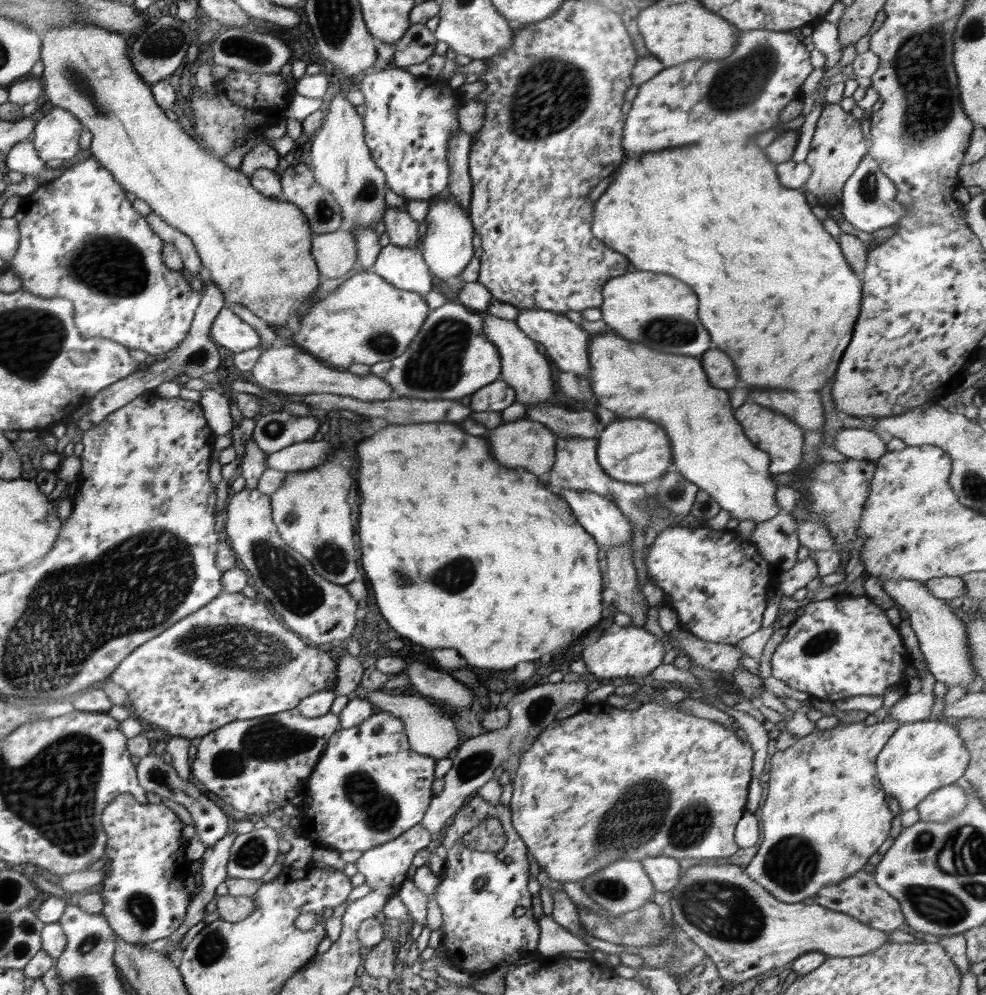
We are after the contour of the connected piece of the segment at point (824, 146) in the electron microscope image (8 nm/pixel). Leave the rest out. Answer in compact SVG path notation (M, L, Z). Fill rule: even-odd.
M839 103L823 105L812 137L811 148L805 159L805 163L812 170L806 186L816 196L818 202L831 208L840 205L844 183L866 156L868 148L868 140L864 138L861 126L851 112L842 110Z

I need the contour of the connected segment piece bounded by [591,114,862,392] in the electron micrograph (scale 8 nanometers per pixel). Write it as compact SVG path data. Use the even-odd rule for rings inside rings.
M730 114L730 120L722 116L716 122L718 124L712 124L714 134L707 136L710 141L706 141L706 136L702 136L698 142L690 142L682 148L672 147L657 151L658 154L654 152L654 154L636 154L636 156L626 157L623 164L613 173L614 178L605 192L594 202L592 234L608 248L628 256L628 260L638 270L672 274L678 280L690 284L700 298L700 310L698 310L700 322L712 336L710 348L720 348L732 358L740 380L756 388L816 392L836 374L844 348L850 343L854 324L861 309L862 277L854 273L852 267L848 265L846 257L842 254L840 243L822 228L823 222L812 213L804 193L798 189L785 187L779 181L776 172L777 165L762 152L763 149L755 142L758 136L755 136L756 134L746 136L744 122L734 124L732 114Z

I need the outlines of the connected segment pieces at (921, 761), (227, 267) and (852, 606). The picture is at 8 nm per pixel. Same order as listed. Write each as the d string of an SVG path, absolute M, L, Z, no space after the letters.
M931 719L904 723L894 731L876 757L877 777L888 797L898 800L902 811L917 808L918 803L943 786L954 784L963 774L970 762L970 751L964 745L964 739L958 735L956 724L952 720Z
M67 24L63 28L53 28L49 33L42 35L41 57L44 64L43 76L44 90L43 94L48 100L56 106L69 110L70 113L82 119L86 128L92 132L92 142L90 145L91 157L97 159L106 166L122 186L126 187L128 192L133 192L136 196L150 205L152 212L159 214L162 220L166 221L174 229L180 230L186 237L190 238L198 251L202 263L202 270L206 276L206 280L218 285L222 289L224 295L224 306L230 308L230 303L238 303L250 309L258 318L264 319L268 324L286 325L286 322L297 316L296 310L300 310L300 306L304 306L310 296L316 292L323 278L318 270L316 261L311 253L311 244L314 234L311 232L309 222L306 215L296 206L282 198L269 197L258 192L250 182L250 179L242 173L242 171L234 170L223 159L216 158L210 153L210 150L200 147L194 137L188 135L182 126L168 118L166 113L162 111L160 106L155 102L150 84L145 82L136 71L133 65L132 55L128 55L128 46L126 40L116 32L110 32L100 26L85 26L85 24Z
M832 593L824 594L818 597L817 600L812 603L808 603L804 608L804 614L796 618L796 620L788 627L788 632L784 636L783 640L778 644L777 648L774 650L771 658L771 668L772 677L777 678L788 684L788 686L810 693L813 699L823 699L829 700L829 702L834 702L840 699L845 699L848 697L857 697L860 695L868 696L882 696L890 690L890 688L905 687L906 677L904 670L906 670L906 660L903 658L904 654L907 654L904 643L902 641L902 635L900 635L899 630L892 625L889 620L887 611L880 608L876 604L872 603L872 600L867 595L859 596L849 596L846 594L836 595Z

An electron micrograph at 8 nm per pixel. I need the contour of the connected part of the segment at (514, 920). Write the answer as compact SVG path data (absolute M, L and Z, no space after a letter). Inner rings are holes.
M475 794L468 804L462 805L454 813L454 821L444 834L442 846L446 848L447 856L443 862L443 871L440 877L436 902L442 911L442 926L440 930L444 932L442 945L446 950L446 958L452 966L460 970L466 970L479 977L487 976L496 970L505 968L515 963L517 960L529 956L537 950L539 944L539 925L533 917L532 897L528 892L528 849L522 837L514 830L511 819L511 808L503 803L490 804L483 797ZM488 817L498 817L504 827L506 844L498 852L478 852L472 848L466 848L462 844L462 835L478 826L482 820Z

